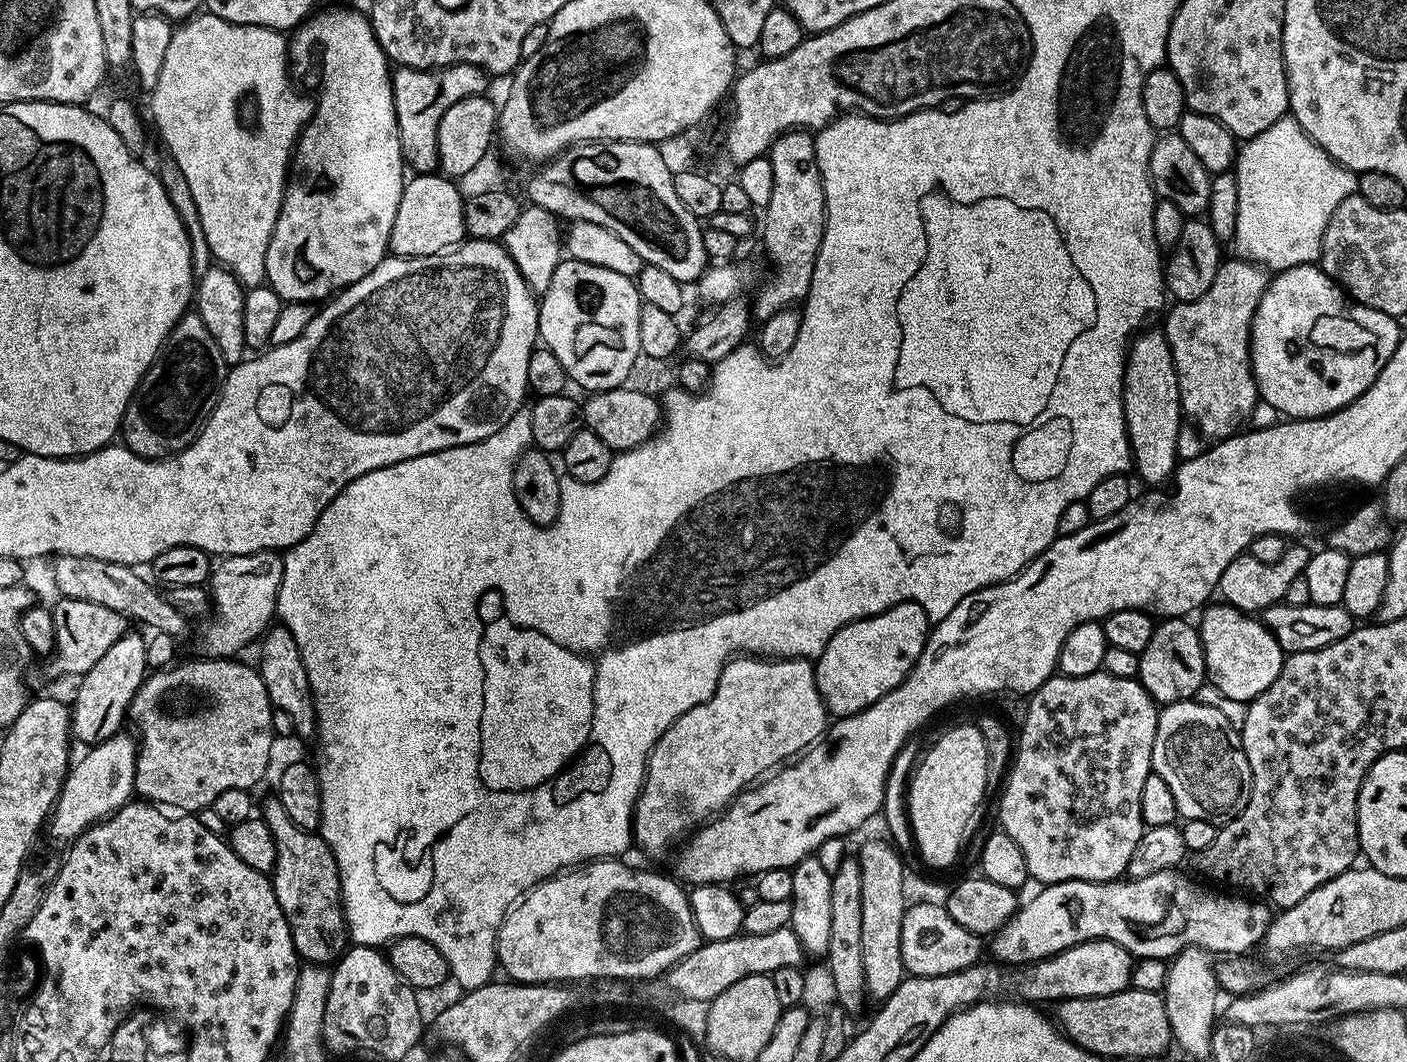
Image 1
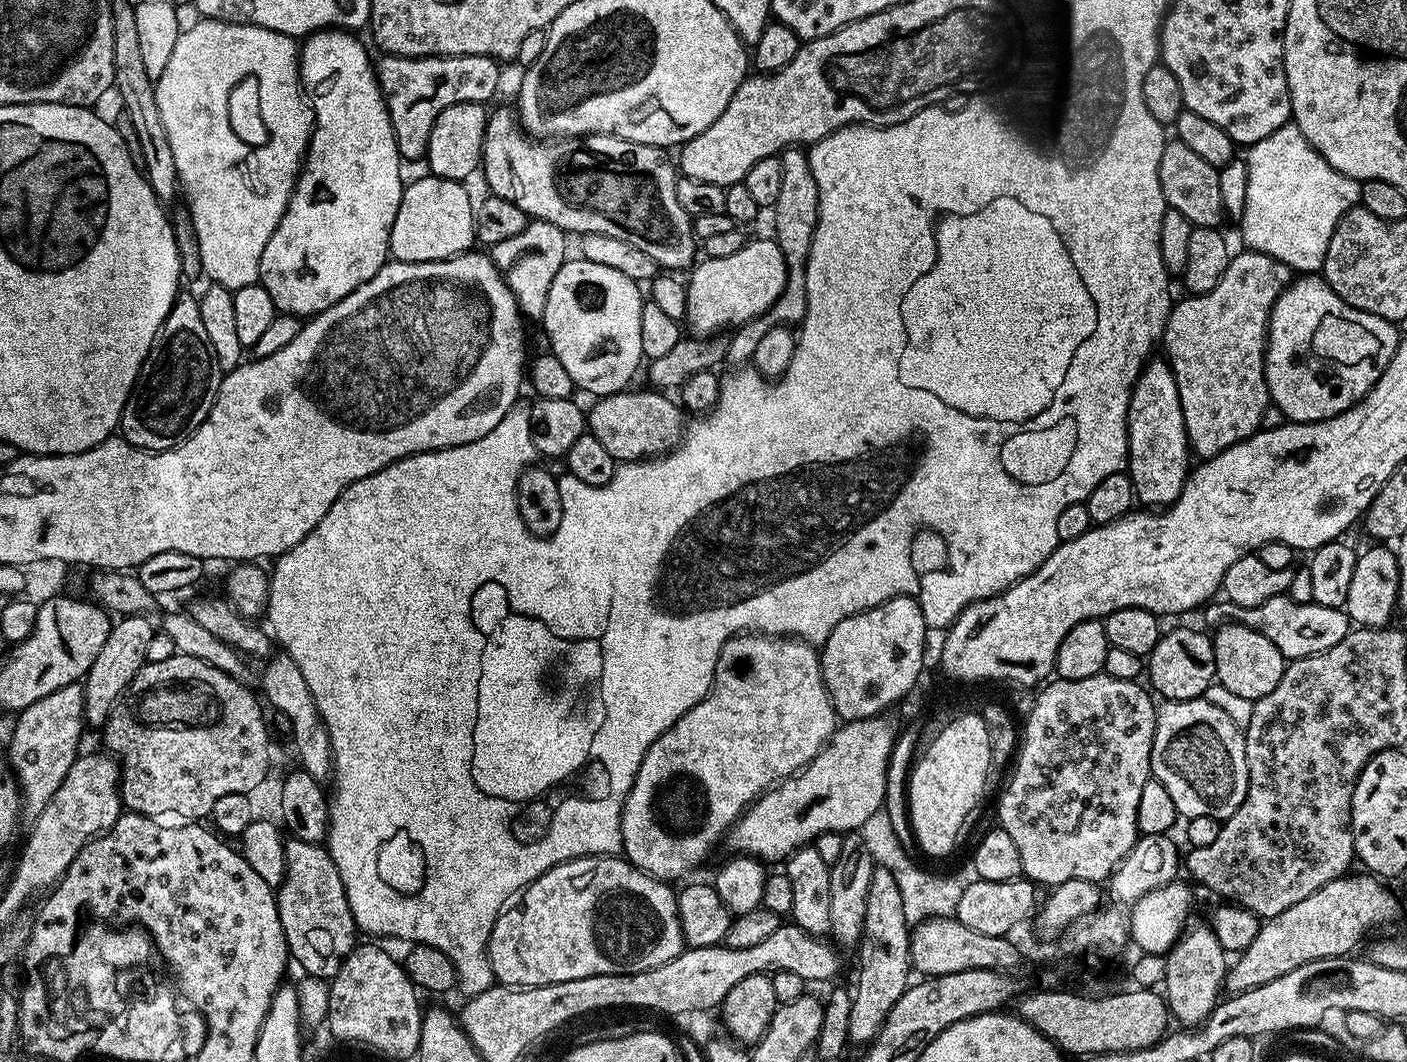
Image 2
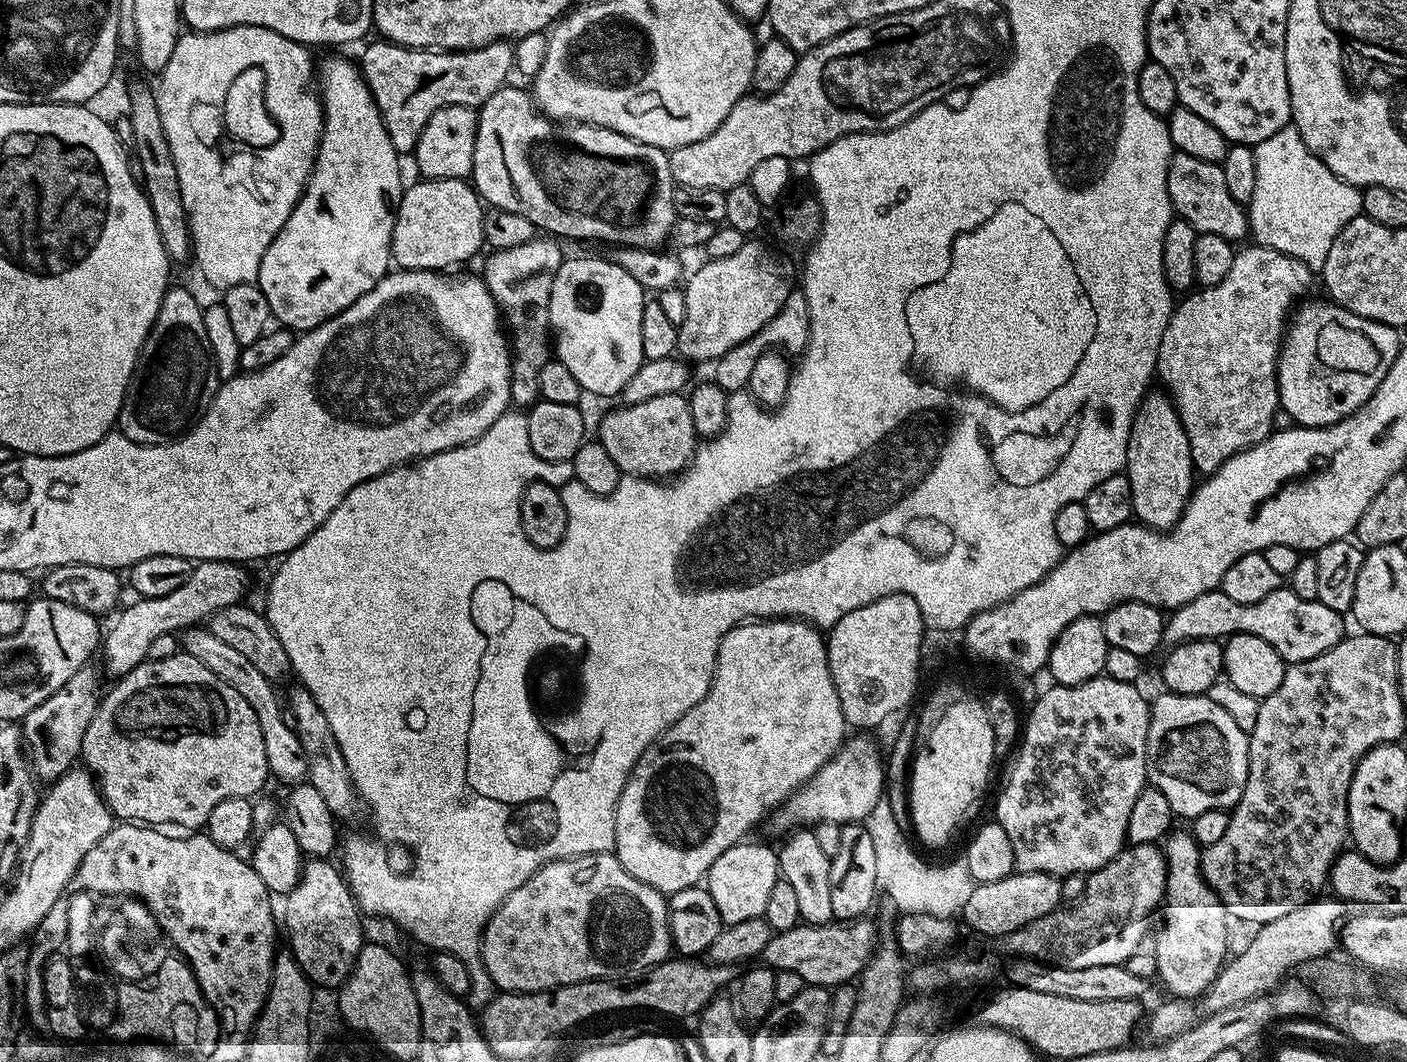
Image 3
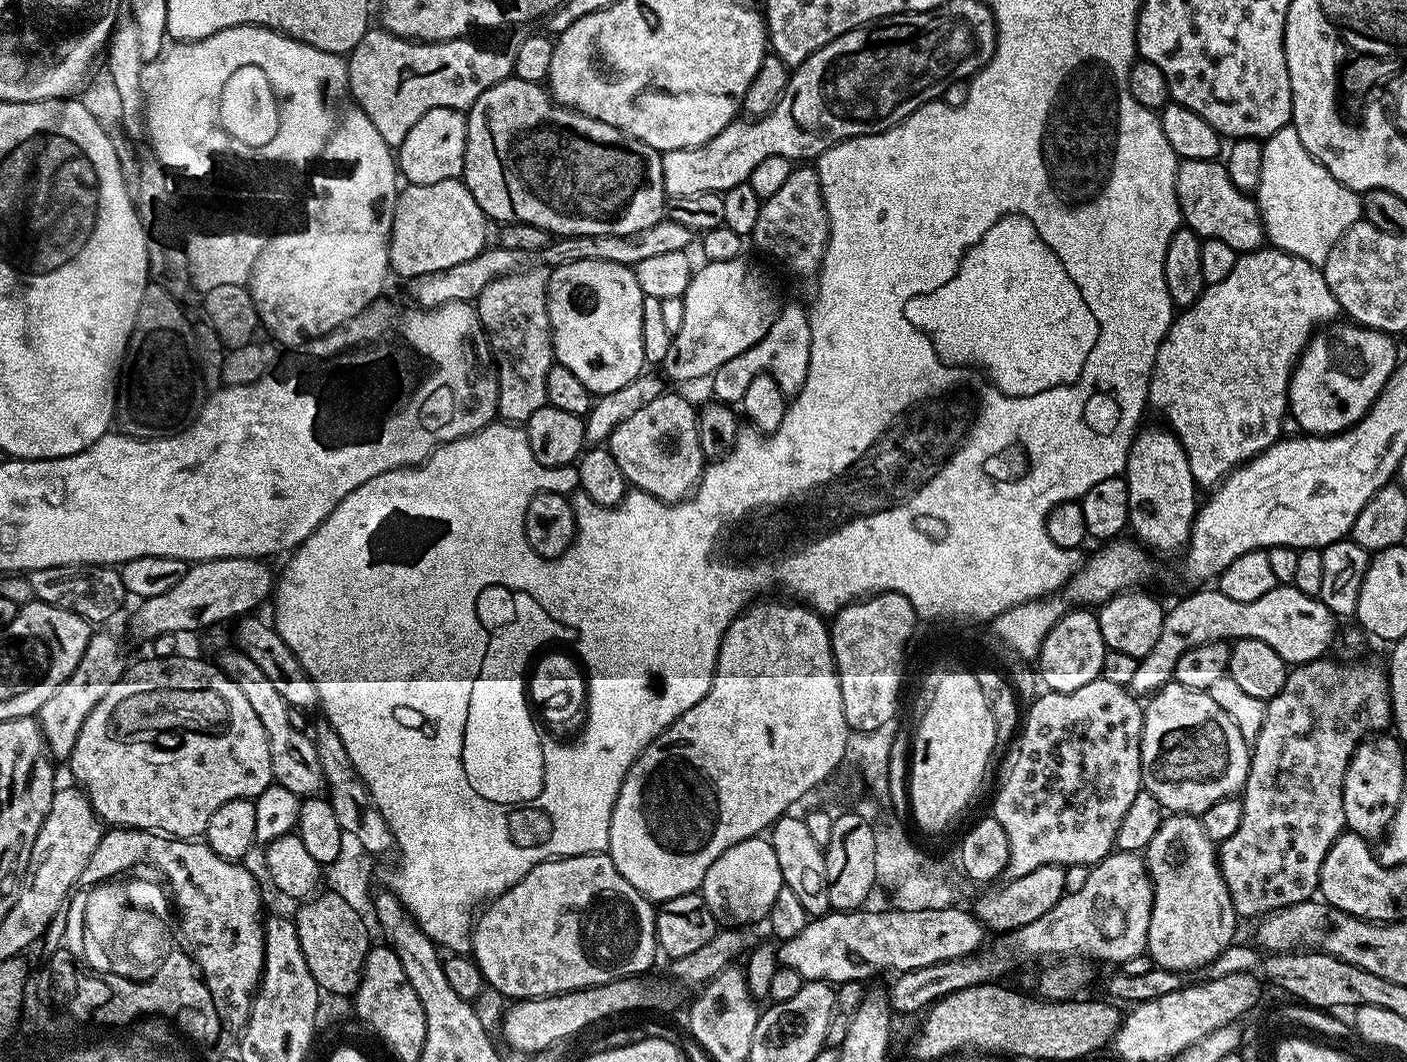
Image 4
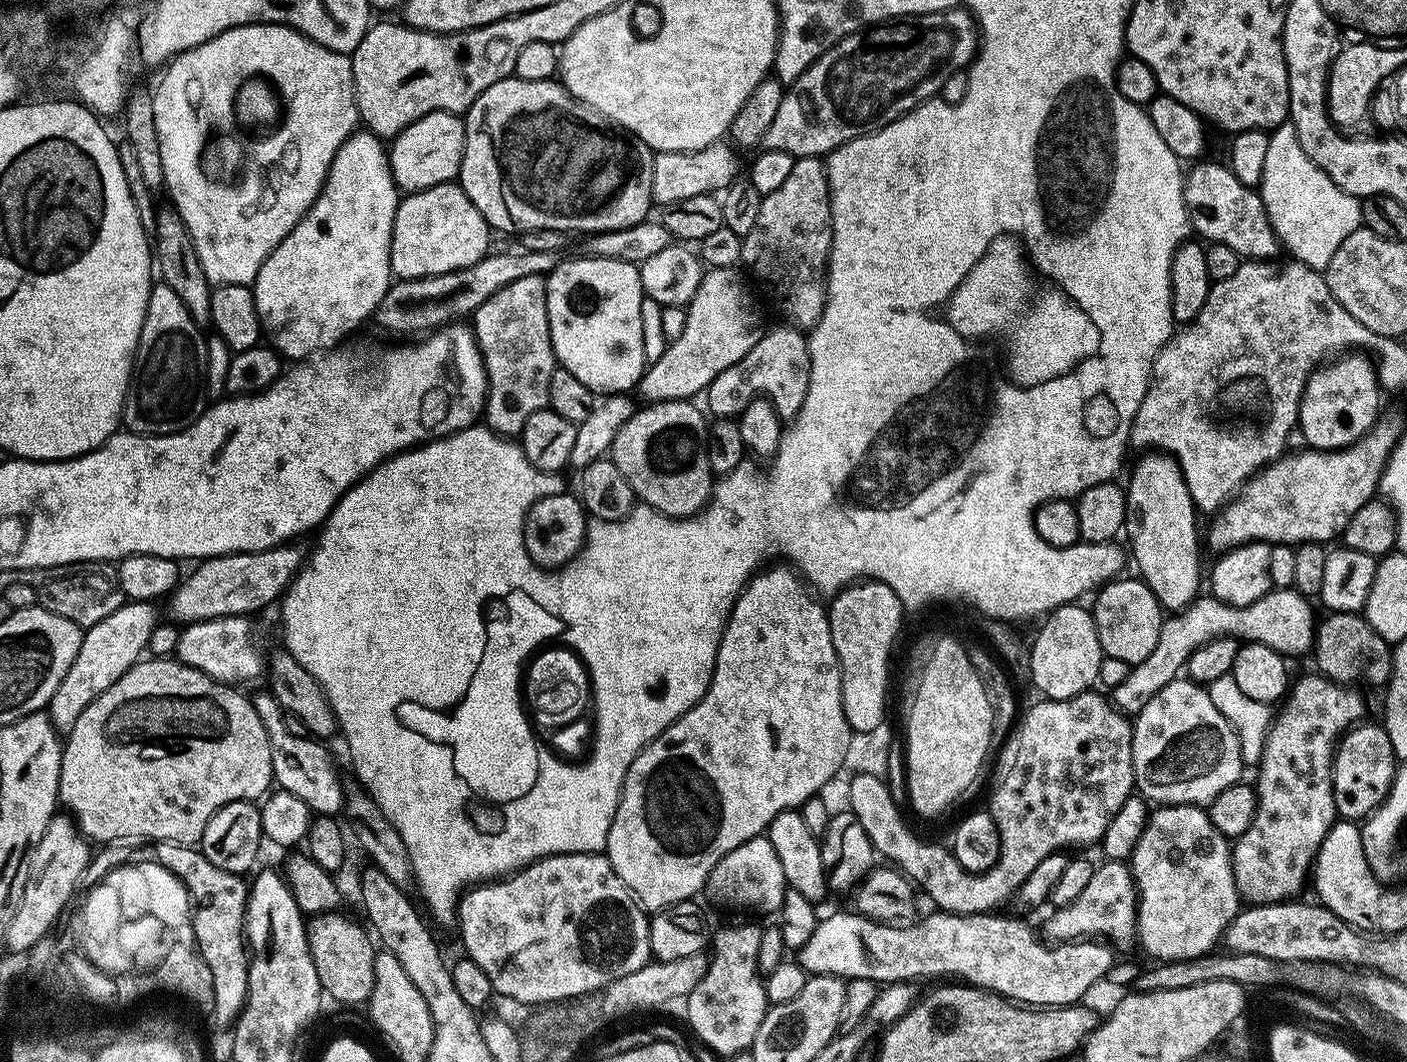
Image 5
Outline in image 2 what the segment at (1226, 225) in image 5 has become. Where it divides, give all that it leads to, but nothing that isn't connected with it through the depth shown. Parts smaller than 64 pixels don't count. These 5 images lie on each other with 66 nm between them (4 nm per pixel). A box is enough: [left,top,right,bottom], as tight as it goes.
[1158,139,1225,228]

